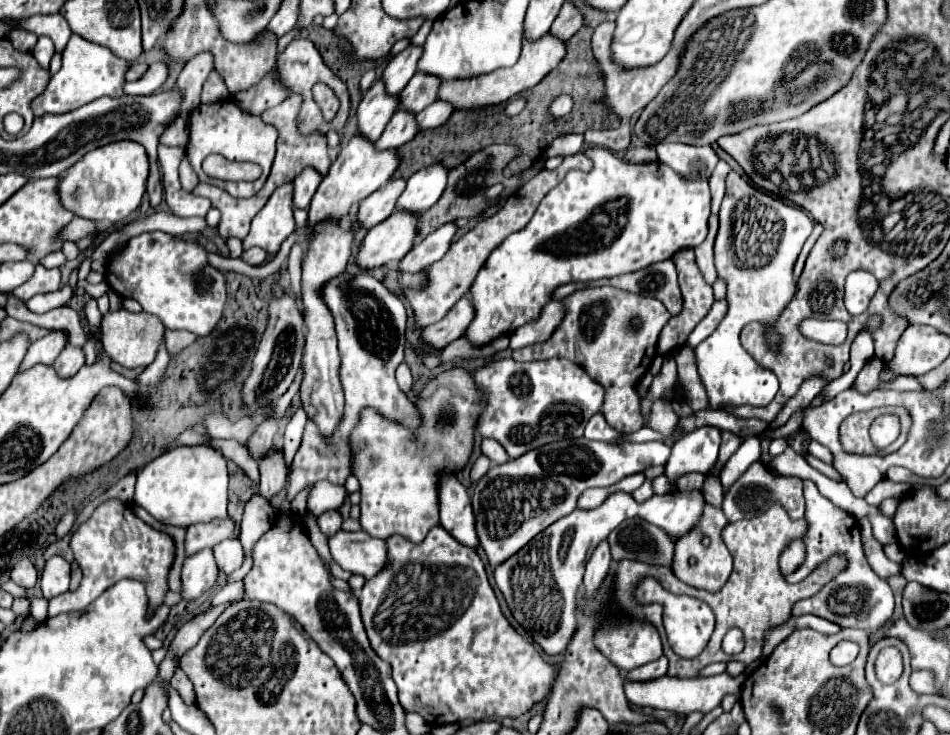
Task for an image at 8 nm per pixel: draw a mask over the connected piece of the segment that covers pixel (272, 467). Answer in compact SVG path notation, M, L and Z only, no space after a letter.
M272 453L268 457L262 457L258 461L258 467L260 467L260 495L270 501L282 491L286 481L286 465L282 453Z

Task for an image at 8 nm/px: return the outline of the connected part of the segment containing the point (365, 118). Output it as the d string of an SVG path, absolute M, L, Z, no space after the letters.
M376 81L362 97L356 109L356 133L368 141L376 141L394 111L398 109L398 99L386 95L384 83Z

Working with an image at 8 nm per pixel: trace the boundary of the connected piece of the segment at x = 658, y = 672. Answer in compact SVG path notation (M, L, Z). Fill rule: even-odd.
M660 657L658 661L652 661L648 665L642 665L638 669L632 669L632 671L624 673L624 677L630 679L630 681L650 681L650 679L664 677L666 671L668 671L668 659Z

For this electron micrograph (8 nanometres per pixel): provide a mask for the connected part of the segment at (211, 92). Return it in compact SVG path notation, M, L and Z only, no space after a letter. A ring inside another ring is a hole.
M212 71L208 75L208 81L204 83L202 87L202 103L210 103L210 101L222 101L222 99L228 99L230 93L224 85L224 81L220 79L220 75L216 71Z

